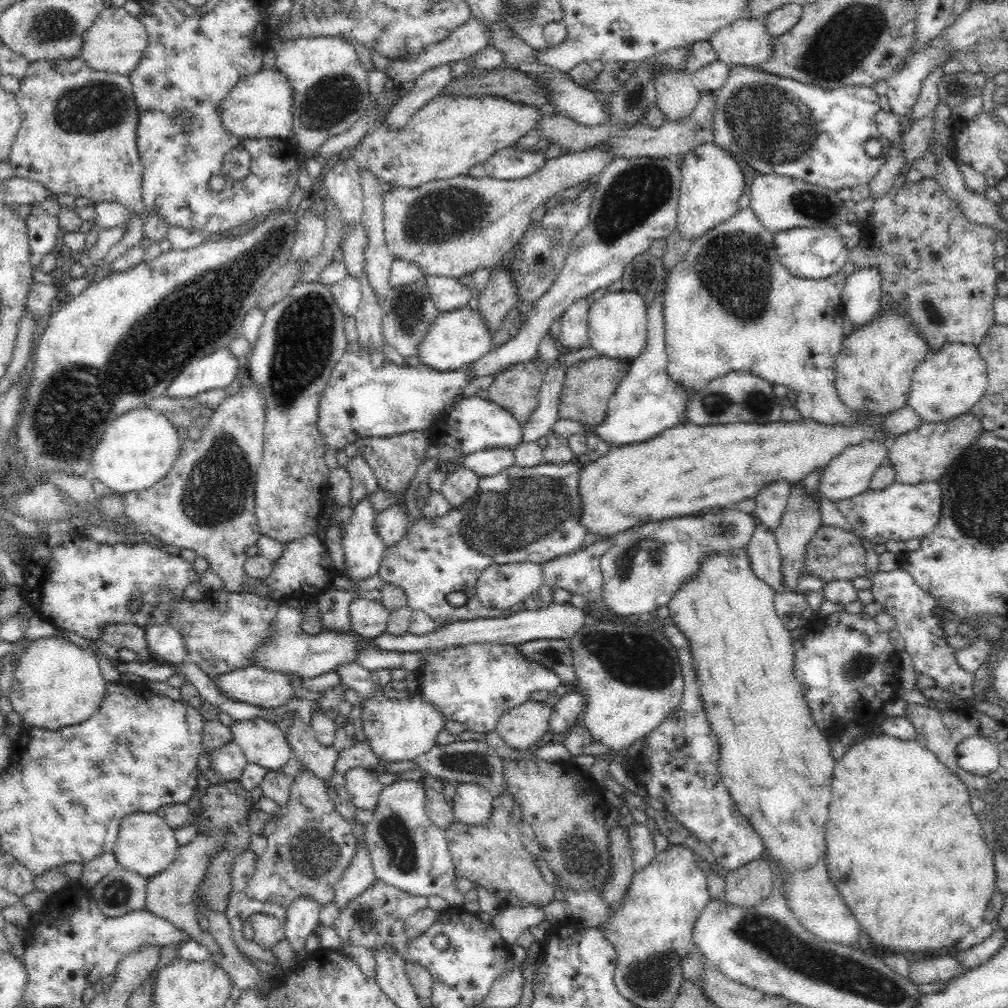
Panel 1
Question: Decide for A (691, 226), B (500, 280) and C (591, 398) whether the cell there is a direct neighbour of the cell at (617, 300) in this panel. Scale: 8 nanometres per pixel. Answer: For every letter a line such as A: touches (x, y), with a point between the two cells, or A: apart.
A: apart
B: apart
C: touches (614, 358)

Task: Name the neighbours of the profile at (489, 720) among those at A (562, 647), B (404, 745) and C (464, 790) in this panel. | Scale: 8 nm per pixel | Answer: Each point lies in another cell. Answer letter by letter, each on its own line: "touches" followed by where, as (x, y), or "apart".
A: touches (539, 664)
B: touches (433, 705)
C: apart

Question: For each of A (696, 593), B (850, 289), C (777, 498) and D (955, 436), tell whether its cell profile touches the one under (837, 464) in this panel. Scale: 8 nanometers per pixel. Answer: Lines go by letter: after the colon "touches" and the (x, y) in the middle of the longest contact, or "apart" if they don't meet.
A: apart
B: apart
C: apart
D: touches (887, 448)

